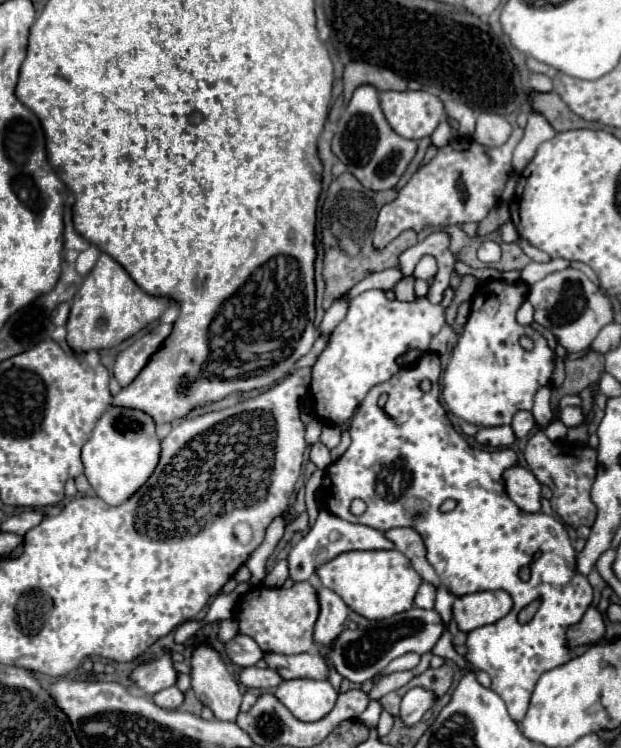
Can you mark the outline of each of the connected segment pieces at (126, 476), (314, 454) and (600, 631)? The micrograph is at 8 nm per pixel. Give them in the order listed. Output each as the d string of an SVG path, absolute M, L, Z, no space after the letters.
M110 407L96 423L90 439L82 447L84 475L96 495L108 505L120 505L130 499L154 473L160 459L160 441L154 433L154 421L146 413L124 407Z
M314 443L312 447L310 447L310 461L318 467L318 469L328 469L330 467L330 463L332 463L332 459L330 459L330 451L328 451L328 447L324 445L324 443Z
M590 607L582 621L568 627L568 641L570 645L584 645L584 643L596 643L604 637L604 625L602 625L602 613L596 607Z

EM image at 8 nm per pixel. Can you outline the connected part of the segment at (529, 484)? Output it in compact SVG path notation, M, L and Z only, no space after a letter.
M516 465L504 473L504 481L506 493L522 511L526 513L540 511L540 483L528 469Z

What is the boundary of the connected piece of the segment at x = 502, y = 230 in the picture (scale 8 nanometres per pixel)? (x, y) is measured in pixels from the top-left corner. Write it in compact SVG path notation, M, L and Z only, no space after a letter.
M506 221L498 227L498 233L500 233L500 241L504 243L516 243L518 241L518 233L516 233L516 227L512 225L512 221Z

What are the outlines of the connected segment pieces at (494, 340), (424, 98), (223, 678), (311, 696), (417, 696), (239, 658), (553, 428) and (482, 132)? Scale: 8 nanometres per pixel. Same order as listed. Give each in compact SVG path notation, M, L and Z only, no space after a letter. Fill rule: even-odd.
M488 281L474 297L472 301L472 313L470 319L464 327L464 333L458 337L456 345L454 345L454 353L450 359L450 365L444 371L444 389L442 389L442 397L446 407L460 419L476 425L476 427L496 427L496 425L510 425L512 417L516 411L532 409L534 403L534 395L540 387L550 383L550 375L554 369L552 357L554 353L550 351L546 339L534 331L532 327L524 327L516 323L516 309L520 307L520 301L526 299L528 287L518 281L518 285L508 285L504 281ZM526 335L534 341L534 349L526 351L520 345L520 337Z
M428 91L380 93L380 105L390 127L404 139L424 139L434 133L444 117L440 97Z
M198 645L192 655L192 689L198 701L208 707L216 719L236 721L242 703L238 681L230 675L220 655L208 645Z
M290 679L282 681L274 695L290 709L290 713L300 721L320 721L326 717L336 703L336 689L330 681L314 679Z
M410 689L404 697L402 697L402 705L400 705L400 719L404 721L406 727L414 727L422 715L434 705L432 701L432 693L428 693L426 689Z
M236 635L234 639L230 639L226 643L226 655L238 667L256 665L264 657L256 641L252 641L252 637L246 637L246 635Z
M554 419L546 429L546 437L550 439L550 441L562 441L564 437L566 437L566 431L568 431L568 427L560 421L560 419Z
M480 113L476 119L476 129L472 139L484 147L500 147L508 141L512 133L510 123L496 113Z

